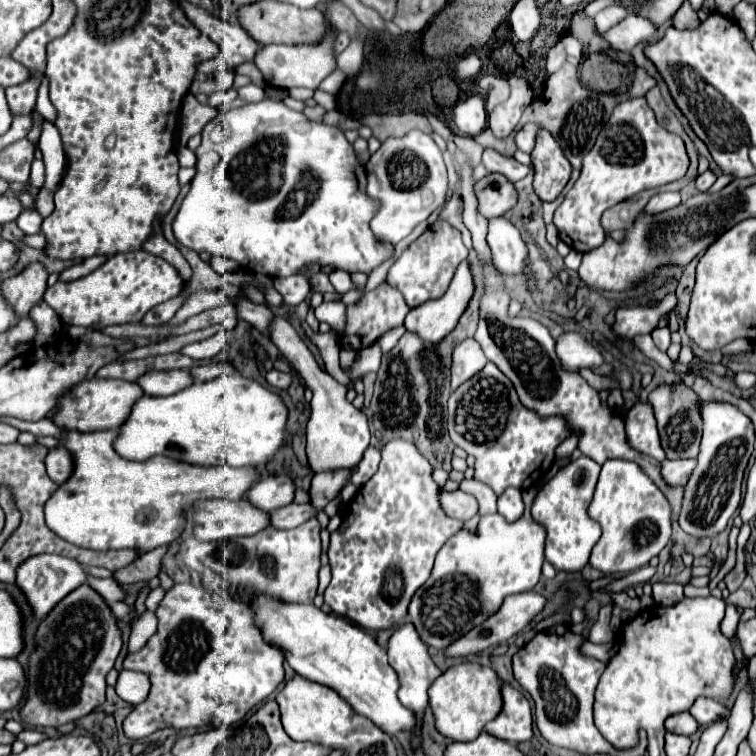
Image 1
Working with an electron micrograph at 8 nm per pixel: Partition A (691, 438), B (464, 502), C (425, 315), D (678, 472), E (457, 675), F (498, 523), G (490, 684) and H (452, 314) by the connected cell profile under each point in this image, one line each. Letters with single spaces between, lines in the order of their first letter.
A
B
C H
D
E G
F

